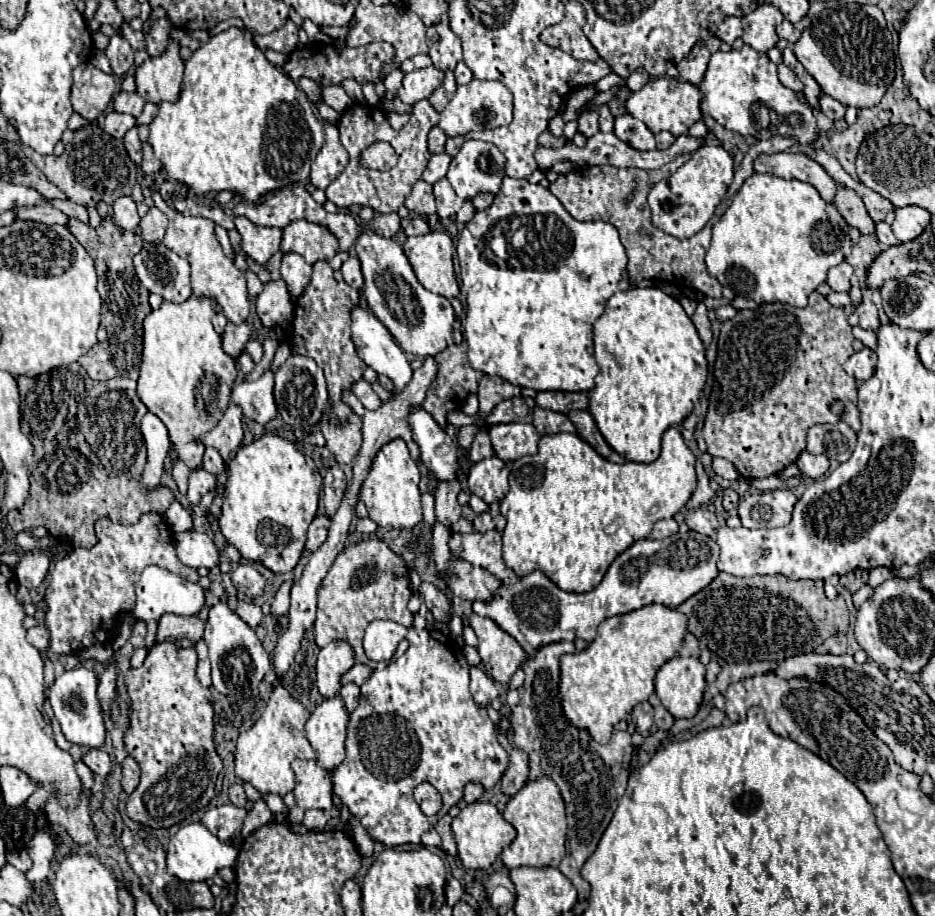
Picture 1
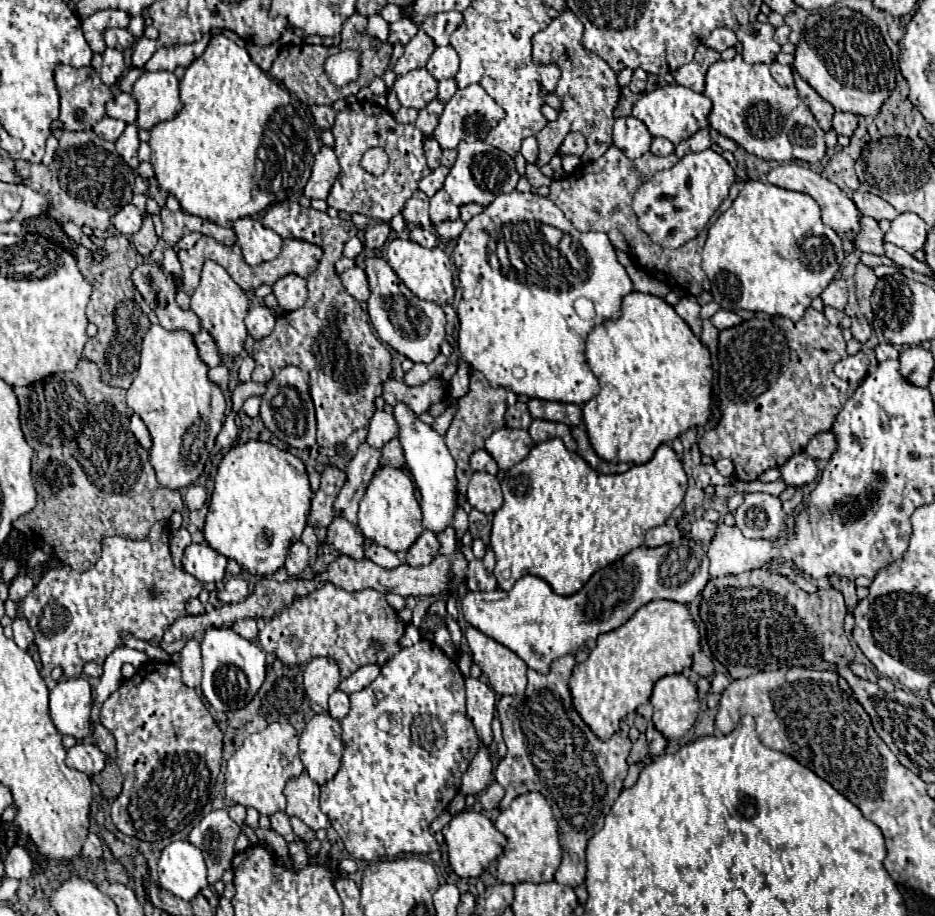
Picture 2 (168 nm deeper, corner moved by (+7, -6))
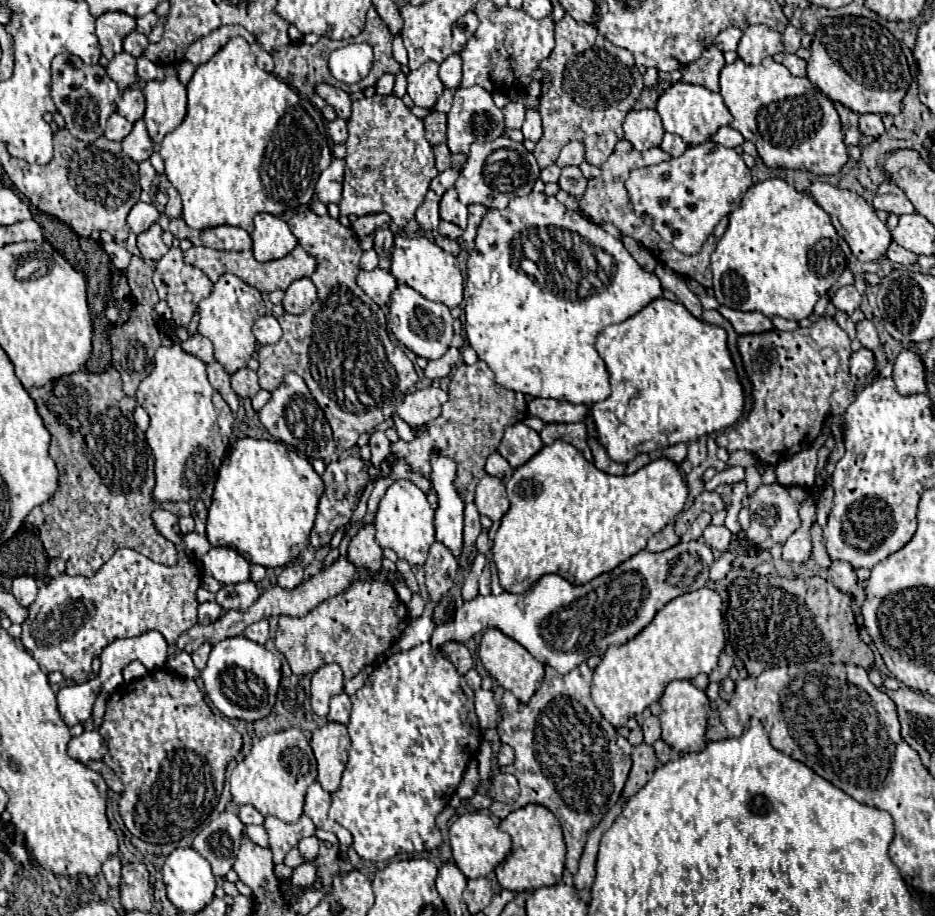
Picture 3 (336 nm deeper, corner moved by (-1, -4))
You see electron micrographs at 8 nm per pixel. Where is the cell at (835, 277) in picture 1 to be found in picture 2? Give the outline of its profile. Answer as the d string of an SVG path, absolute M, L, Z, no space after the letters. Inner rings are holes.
M834 278L820 296L822 296L822 300L824 300L826 306L832 306L832 308L836 308L836 310L844 310L846 302L848 302L846 282L844 282L842 278Z

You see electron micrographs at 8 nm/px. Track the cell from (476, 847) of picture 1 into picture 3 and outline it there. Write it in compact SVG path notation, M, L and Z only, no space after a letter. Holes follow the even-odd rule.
M466 812L450 826L450 846L456 866L466 878L480 878L488 876L510 852L512 838L502 832L494 820L484 812Z

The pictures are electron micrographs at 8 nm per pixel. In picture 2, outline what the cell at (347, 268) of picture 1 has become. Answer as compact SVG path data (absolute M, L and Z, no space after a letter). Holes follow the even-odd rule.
M354 266L354 268L350 268L350 270L344 270L344 272L340 274L340 278L342 278L344 288L346 288L358 302L366 304L366 300L368 300L368 296L370 296L366 272L364 272L360 266Z

